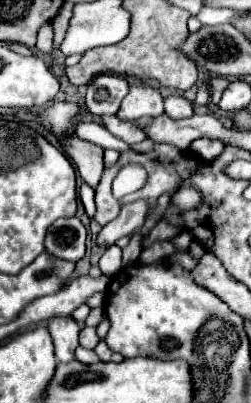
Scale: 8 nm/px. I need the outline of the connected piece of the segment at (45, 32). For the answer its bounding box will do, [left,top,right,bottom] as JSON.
[36,22,53,53]

